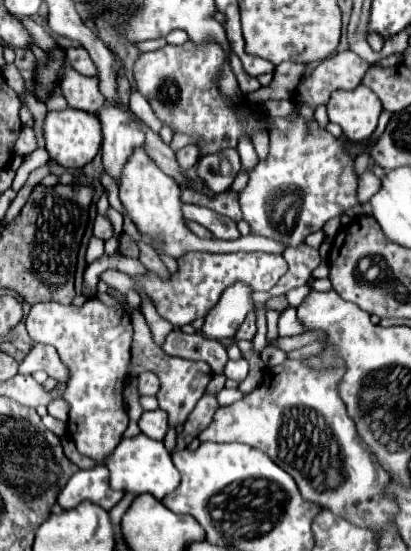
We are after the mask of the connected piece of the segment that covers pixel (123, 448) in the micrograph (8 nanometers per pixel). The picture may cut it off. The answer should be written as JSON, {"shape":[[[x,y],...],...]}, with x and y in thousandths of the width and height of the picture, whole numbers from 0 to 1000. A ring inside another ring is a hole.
{"shape":[[[336,788],[326,795],[302,795],[287,813],[273,820],[273,828],[258,835],[258,849],[268,853],[268,882],[273,889],[302,889],[326,897],[365,893],[384,907],[394,907],[404,897],[423,893],[438,875],[438,860],[428,846],[418,842],[414,820],[399,813],[394,802],[365,799],[355,788]]]}

